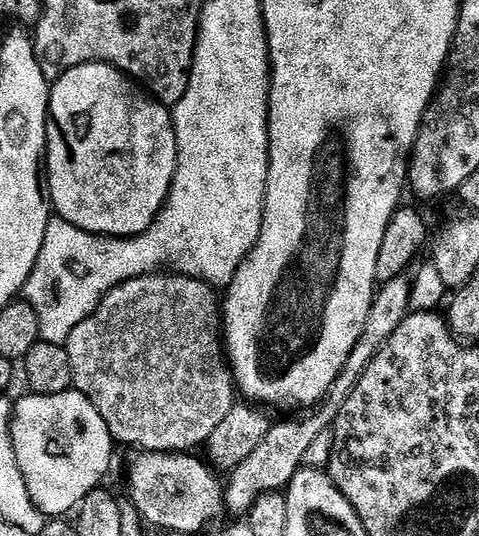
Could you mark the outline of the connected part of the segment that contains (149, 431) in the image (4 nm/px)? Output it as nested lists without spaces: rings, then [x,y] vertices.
[[[154,271],[144,276],[135,277],[117,285],[98,305],[97,310],[71,331],[67,348],[71,359],[71,371],[73,372],[73,389],[82,393],[87,399],[91,399],[93,406],[103,415],[103,423],[111,431],[114,442],[125,445],[138,445],[141,451],[152,451],[154,453],[172,453],[174,451],[193,451],[196,445],[204,446],[210,436],[223,423],[227,411],[235,403],[235,382],[233,371],[227,356],[225,342],[223,340],[223,305],[219,300],[218,290],[210,285],[208,281],[201,280],[197,275],[178,275],[173,271]]]

